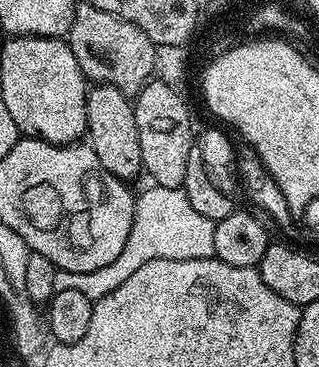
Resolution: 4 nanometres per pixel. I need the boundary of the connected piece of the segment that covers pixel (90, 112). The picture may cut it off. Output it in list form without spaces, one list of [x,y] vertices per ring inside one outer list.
[[[94,85],[87,93],[87,144],[99,156],[99,164],[119,179],[130,180],[142,173],[143,152],[139,152],[139,128],[135,124],[135,112],[130,95],[114,86]]]

